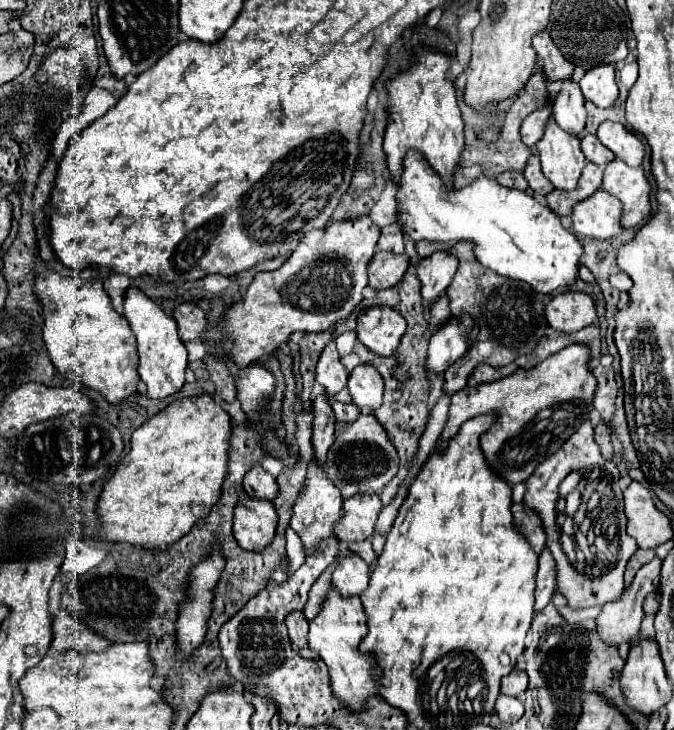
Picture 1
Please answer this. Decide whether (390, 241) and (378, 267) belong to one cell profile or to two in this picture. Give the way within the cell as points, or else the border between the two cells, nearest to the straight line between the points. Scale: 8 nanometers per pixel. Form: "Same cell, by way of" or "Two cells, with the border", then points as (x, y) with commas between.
Two cells, with the border (378, 251), (392, 252), (395, 254), (405, 253)

